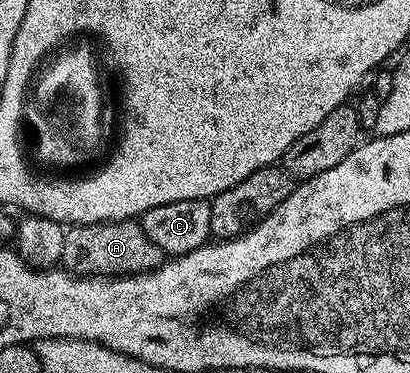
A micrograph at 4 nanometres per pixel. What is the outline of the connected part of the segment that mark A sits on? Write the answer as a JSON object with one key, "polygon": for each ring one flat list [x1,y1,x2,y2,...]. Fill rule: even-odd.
{"polygon":[[138,221,98,222,84,226,68,225,65,230,65,248,62,265,70,273,80,276,126,276,147,274,163,265,165,255,145,234]]}

